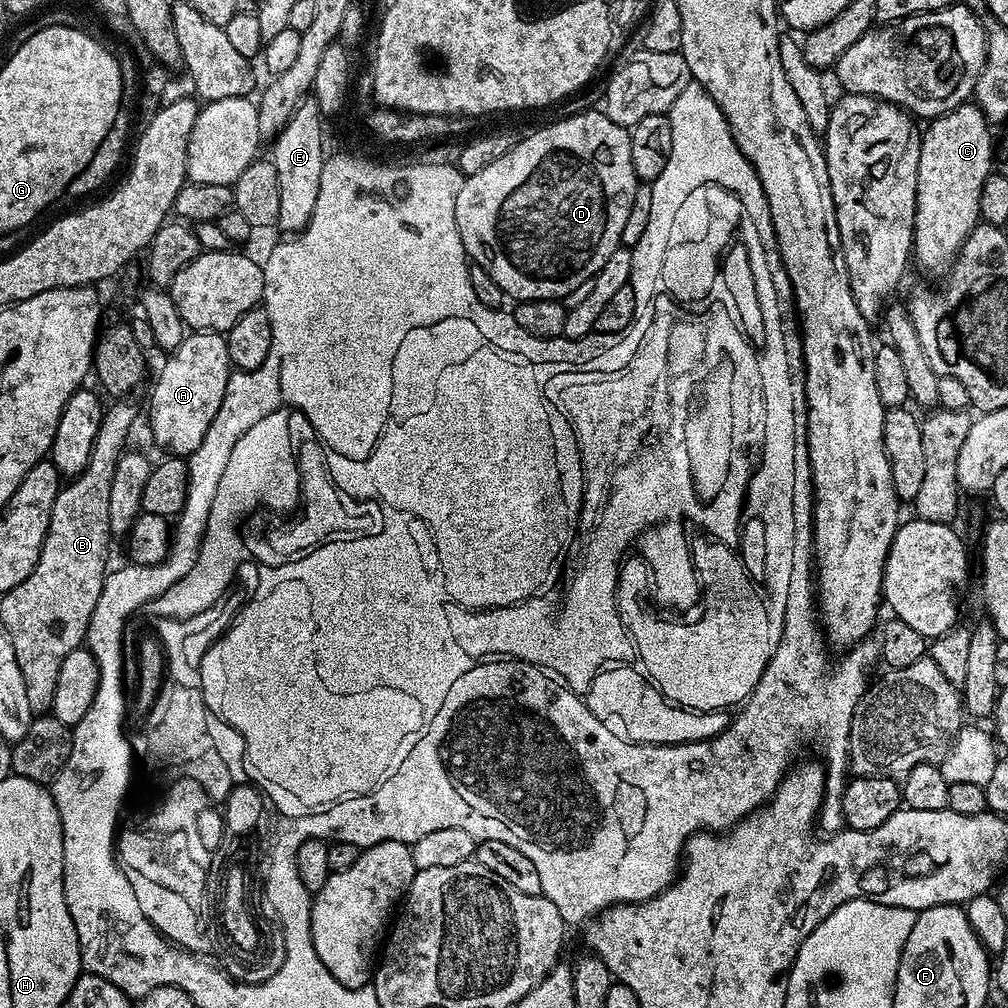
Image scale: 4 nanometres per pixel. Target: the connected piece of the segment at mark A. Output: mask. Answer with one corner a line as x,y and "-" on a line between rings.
189,331
184,340
174,351
167,353
164,365
156,376
156,385
152,388
152,401
148,404
148,424
152,427
152,436
165,448
165,453
176,458
187,458
198,446
202,446
202,438
206,438
206,430
210,430
210,422
214,422
214,414
218,414
218,406
222,406
222,398
226,394
226,382
234,371
228,353
228,341
219,332

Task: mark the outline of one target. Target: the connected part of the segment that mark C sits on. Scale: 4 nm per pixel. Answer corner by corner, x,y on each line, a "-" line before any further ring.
974,102
967,104
959,104
954,110
950,110
946,114
935,117
931,121
932,124
928,129
923,129
920,138
920,157
918,158
918,198
916,199
916,229
912,235
912,251
914,253
914,264
921,268
924,272
940,272
947,273
951,268
956,255
960,253
961,246
966,242
966,238
976,229
976,225
981,223
980,207
978,206
978,198
982,198
982,182
986,182
986,178
993,175
994,172
994,132
991,132
990,122
982,114
980,107

